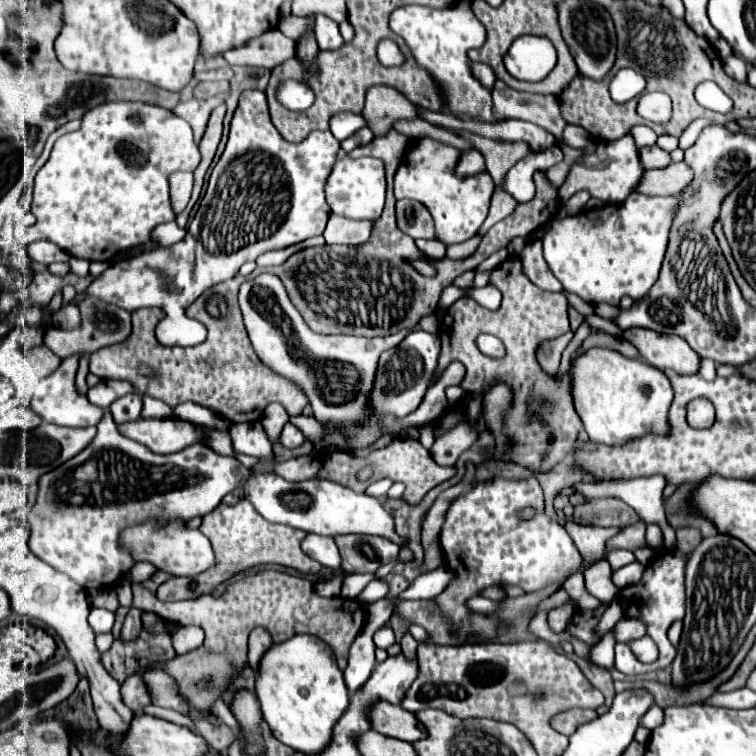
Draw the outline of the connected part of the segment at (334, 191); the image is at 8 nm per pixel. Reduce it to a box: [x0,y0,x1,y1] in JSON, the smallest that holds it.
[325,157,385,219]

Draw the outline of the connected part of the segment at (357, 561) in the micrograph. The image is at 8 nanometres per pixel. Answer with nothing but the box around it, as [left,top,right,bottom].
[335,535,399,573]

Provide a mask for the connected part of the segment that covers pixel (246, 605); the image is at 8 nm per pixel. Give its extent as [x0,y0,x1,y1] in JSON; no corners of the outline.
[133,571,363,711]

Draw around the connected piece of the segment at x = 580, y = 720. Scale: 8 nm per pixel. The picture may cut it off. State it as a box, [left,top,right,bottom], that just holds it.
[551,709,597,735]

